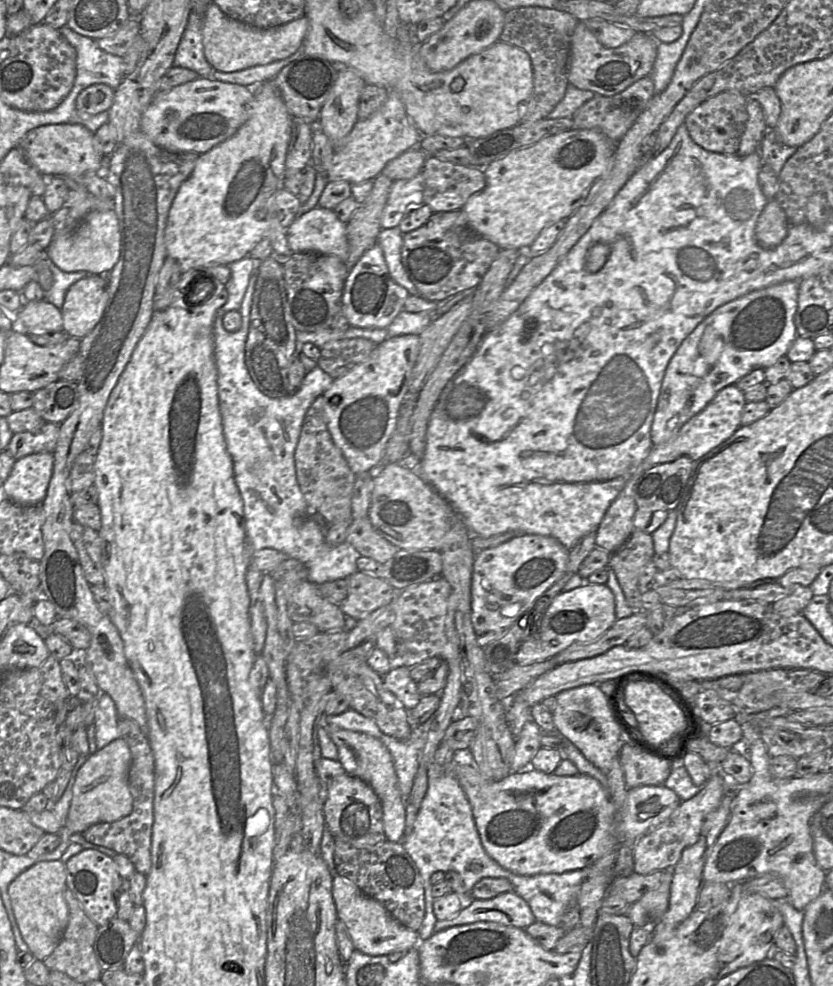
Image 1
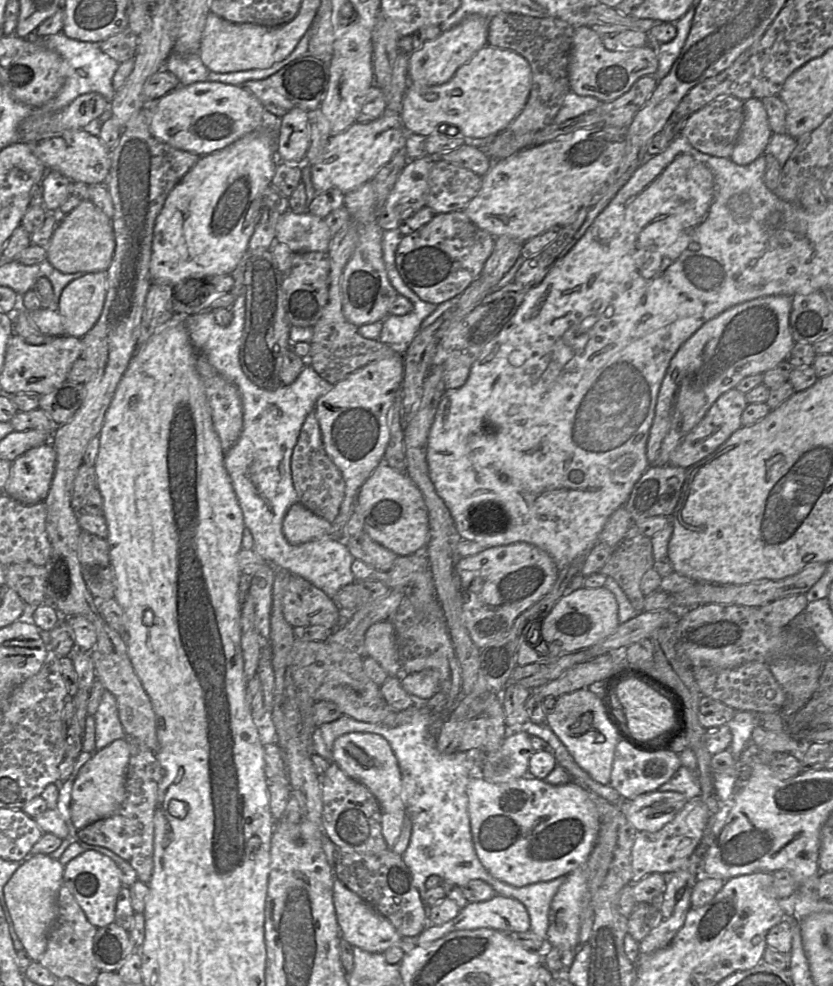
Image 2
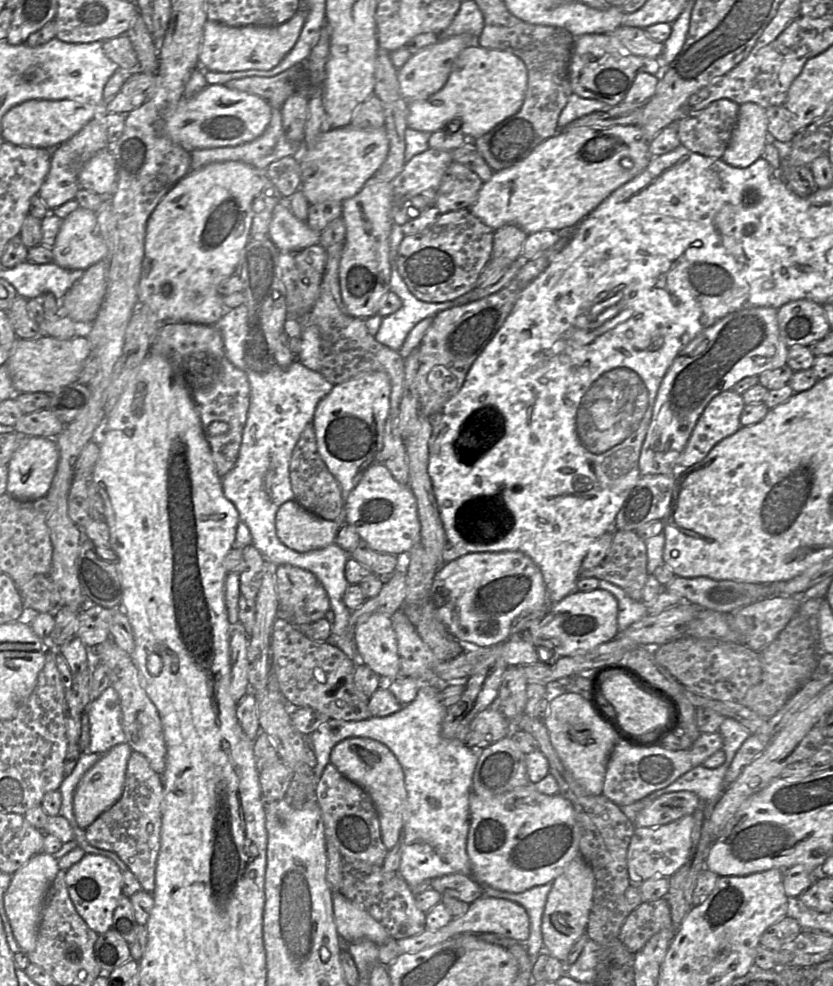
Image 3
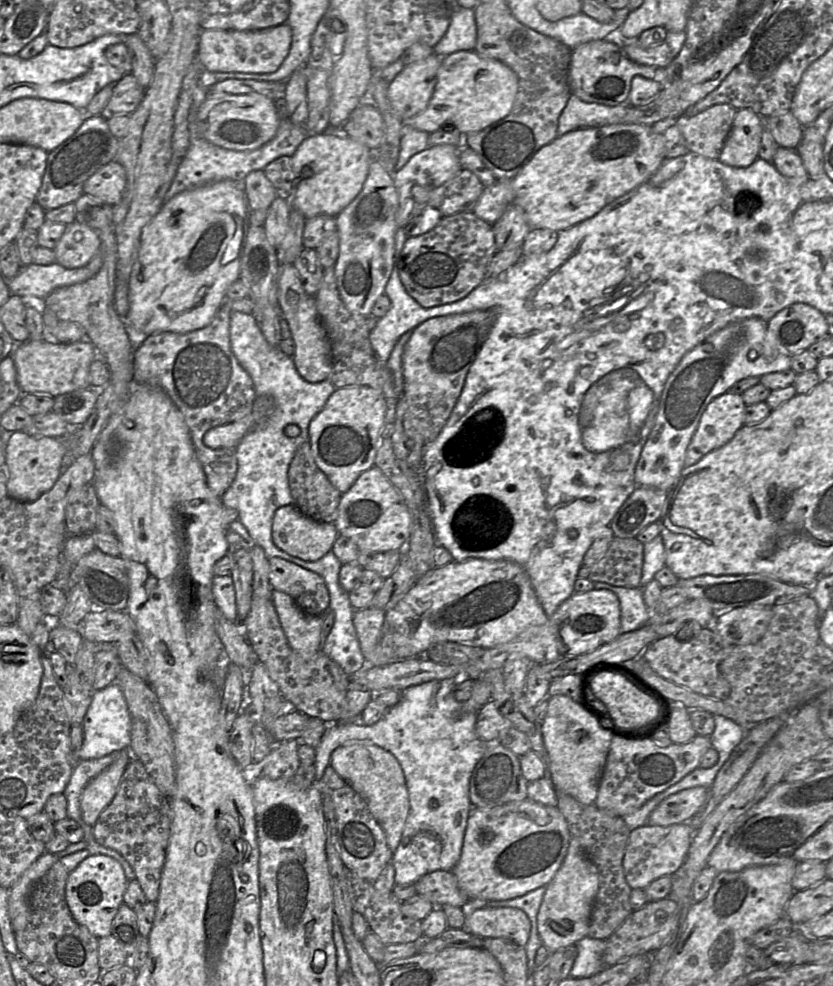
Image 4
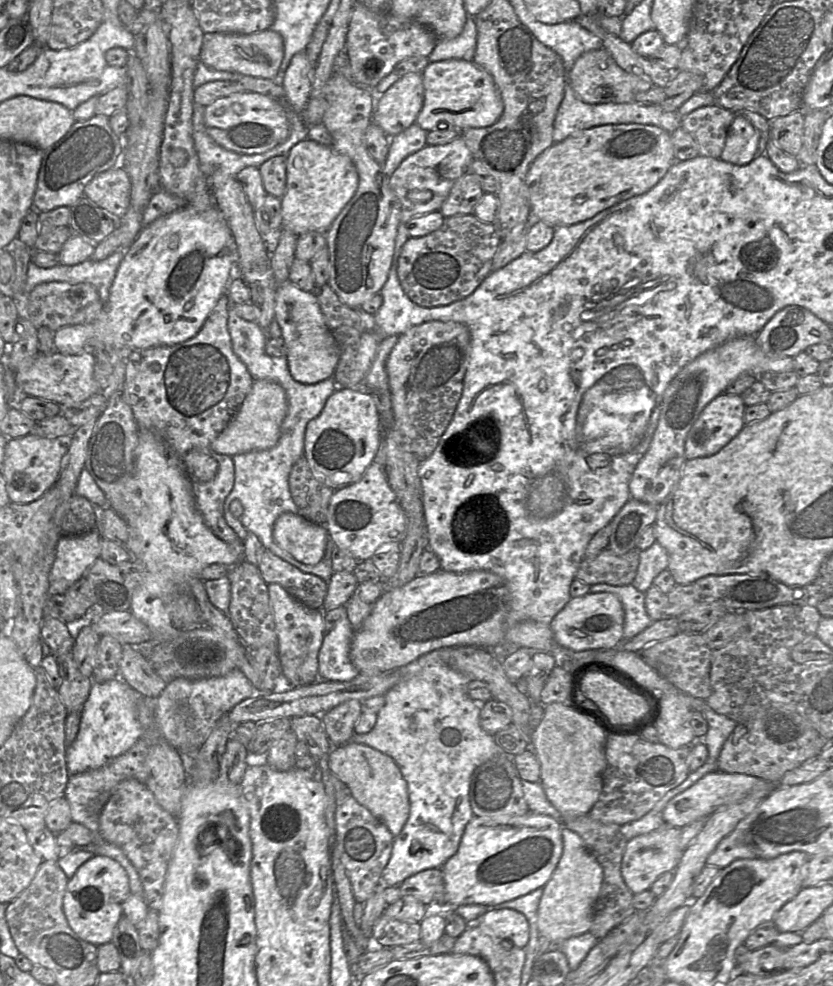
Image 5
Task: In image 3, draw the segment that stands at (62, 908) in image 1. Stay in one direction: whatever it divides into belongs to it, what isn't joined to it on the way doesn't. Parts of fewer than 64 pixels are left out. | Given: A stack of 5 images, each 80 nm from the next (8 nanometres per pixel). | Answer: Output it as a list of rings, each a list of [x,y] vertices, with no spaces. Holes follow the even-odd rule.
[[[39,852],[12,875],[4,895],[4,908],[20,951],[24,953],[36,948],[38,927],[47,893],[59,870],[58,860],[52,854]]]

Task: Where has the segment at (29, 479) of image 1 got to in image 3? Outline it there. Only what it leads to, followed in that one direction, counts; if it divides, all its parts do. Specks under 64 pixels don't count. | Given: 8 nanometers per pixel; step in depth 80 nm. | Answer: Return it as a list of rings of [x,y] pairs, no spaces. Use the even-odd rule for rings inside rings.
[[[22,436],[7,464],[7,494],[19,500],[37,500],[45,497],[56,473],[58,460],[59,449],[54,438]]]

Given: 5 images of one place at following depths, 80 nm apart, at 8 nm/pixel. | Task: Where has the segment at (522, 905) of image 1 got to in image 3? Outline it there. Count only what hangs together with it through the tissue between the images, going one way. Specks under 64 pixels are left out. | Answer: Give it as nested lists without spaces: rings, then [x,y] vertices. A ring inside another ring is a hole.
[[[482,896],[470,904],[468,911],[463,916],[453,918],[446,926],[435,931],[425,929],[417,936],[397,940],[397,945],[400,954],[412,954],[464,933],[496,933],[525,943],[530,934],[530,918],[525,908],[516,902]]]

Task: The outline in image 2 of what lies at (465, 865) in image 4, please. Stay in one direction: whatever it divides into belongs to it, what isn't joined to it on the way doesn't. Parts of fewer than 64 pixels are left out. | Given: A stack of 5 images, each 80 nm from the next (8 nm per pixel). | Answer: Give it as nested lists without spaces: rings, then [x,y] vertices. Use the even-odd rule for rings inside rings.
[[[528,772],[522,778],[495,784],[474,774],[468,783],[467,795],[475,851],[494,878],[523,887],[567,876],[575,869],[584,868],[598,838],[600,815],[590,793],[578,784],[570,781],[563,785],[551,785]]]

